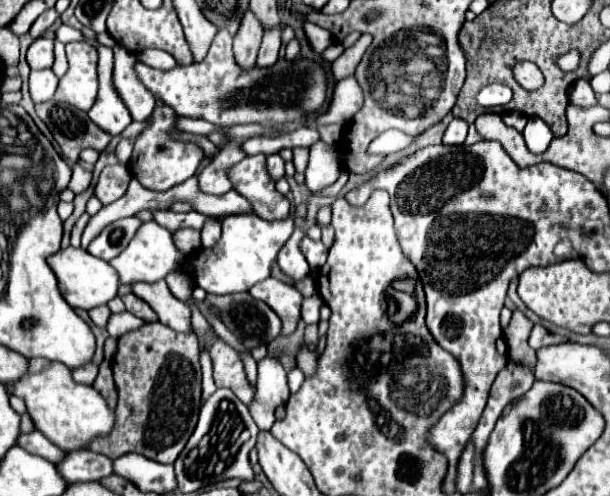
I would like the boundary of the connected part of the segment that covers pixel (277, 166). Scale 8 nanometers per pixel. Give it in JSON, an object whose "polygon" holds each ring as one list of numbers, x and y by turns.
{"polygon":[[273,154,273,156,267,156,267,174,271,180,279,180,285,176,285,160,279,156,279,154]]}

